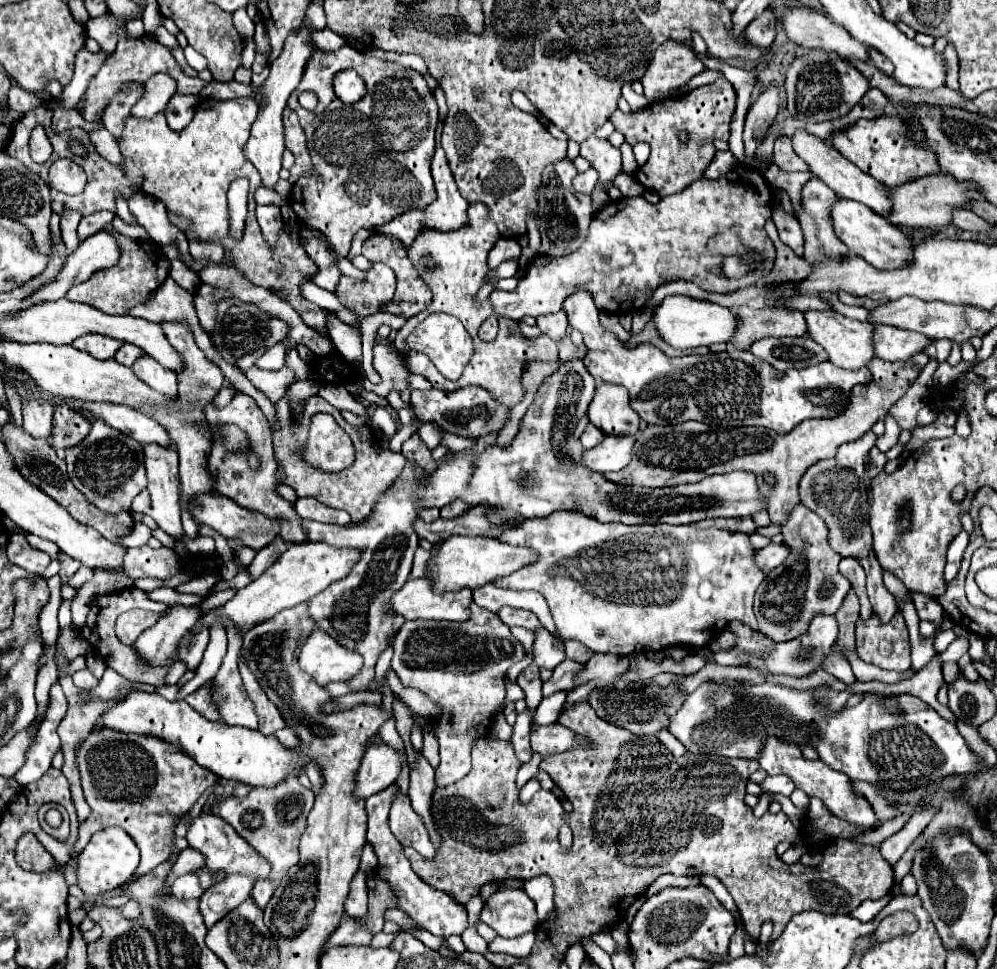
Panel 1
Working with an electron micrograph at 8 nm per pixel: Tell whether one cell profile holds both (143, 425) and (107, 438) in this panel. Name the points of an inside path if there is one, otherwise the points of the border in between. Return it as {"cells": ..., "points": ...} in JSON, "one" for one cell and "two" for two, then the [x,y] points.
{"cells":"two","points":[[92,419],[102,420],[103,424],[108,425],[108,427],[117,429],[120,433],[125,433],[128,437],[133,437],[143,444]]}

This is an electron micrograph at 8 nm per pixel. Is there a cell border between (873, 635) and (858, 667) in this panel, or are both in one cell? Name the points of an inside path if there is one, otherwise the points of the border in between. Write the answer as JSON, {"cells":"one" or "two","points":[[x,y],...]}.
{"cells":"two","points":[[855,650],[859,660],[875,665],[883,670],[904,674],[911,668]]}

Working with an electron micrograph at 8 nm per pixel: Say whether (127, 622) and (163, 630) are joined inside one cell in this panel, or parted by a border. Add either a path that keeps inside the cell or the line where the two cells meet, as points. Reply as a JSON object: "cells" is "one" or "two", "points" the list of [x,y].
{"cells":"two","points":[[133,645],[136,642],[136,639],[138,639],[138,637],[144,631],[151,629],[159,621],[159,618],[162,615]]}

